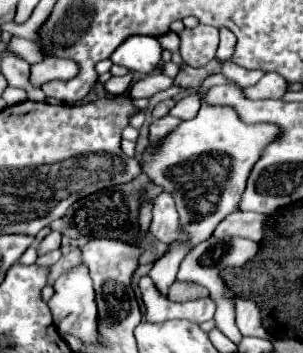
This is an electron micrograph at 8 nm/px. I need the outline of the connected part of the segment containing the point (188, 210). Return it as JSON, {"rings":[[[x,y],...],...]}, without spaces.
{"rings":[[[204,83],[198,91],[202,107],[194,119],[184,121],[158,147],[148,147],[144,151],[144,173],[156,185],[162,185],[164,191],[174,195],[182,229],[190,235],[188,245],[172,243],[172,253],[168,253],[168,257],[160,257],[150,271],[150,277],[162,293],[168,293],[168,285],[176,281],[184,253],[208,239],[226,215],[238,211],[254,163],[260,159],[264,147],[282,135],[282,129],[274,123],[244,123],[234,107],[206,103],[204,99],[208,89],[210,87]]]}

